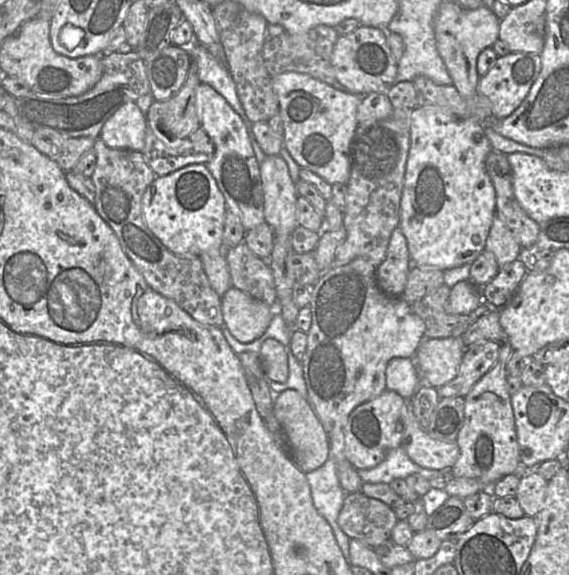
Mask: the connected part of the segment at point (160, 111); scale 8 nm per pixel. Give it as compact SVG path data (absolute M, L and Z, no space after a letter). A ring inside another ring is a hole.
M191 64L181 89L171 98L151 104L145 114L148 129L159 128L170 139L180 139L201 128L195 109L195 89L199 83L197 69Z

